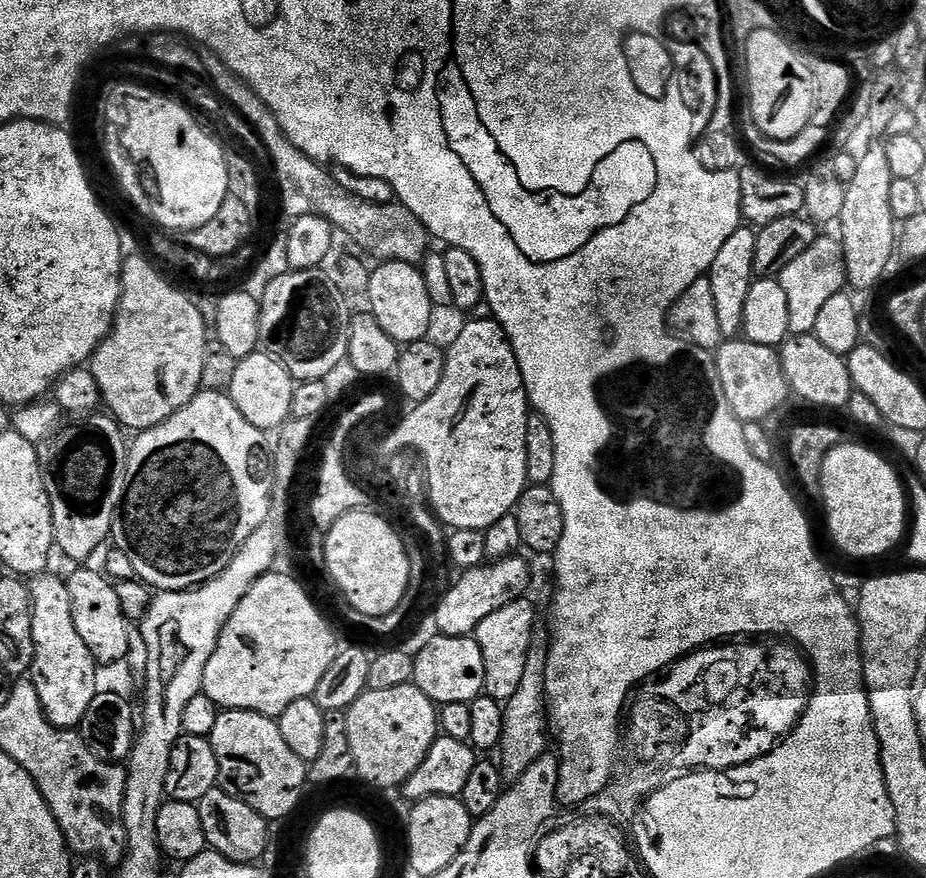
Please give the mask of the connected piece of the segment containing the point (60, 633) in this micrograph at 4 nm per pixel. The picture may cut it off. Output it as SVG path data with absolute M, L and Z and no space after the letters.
M52 575L33 576L28 584L28 593L32 599L32 633L34 634L34 654L36 655L30 679L38 690L38 698L42 702L44 713L49 722L56 728L76 730L79 729L82 722L82 714L86 714L86 706L90 706L90 702L94 702L96 697L98 665L90 654L90 650L86 650L86 642L82 642L78 630L74 630L74 614L70 606L70 590L67 583Z

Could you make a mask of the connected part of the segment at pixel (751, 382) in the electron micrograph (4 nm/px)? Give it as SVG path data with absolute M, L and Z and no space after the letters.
M743 338L725 339L715 349L718 382L722 382L722 394L730 402L730 410L739 420L764 422L771 412L776 412L790 396L788 379L782 370L780 353L770 346L758 346Z

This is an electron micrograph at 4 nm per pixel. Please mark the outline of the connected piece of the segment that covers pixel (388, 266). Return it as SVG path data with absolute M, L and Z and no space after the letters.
M390 260L373 267L366 295L367 307L378 326L382 326L382 330L386 330L386 334L390 334L390 338L394 338L397 344L413 344L415 340L425 339L429 335L428 327L432 324L434 305L430 294L426 294L423 271L417 265Z

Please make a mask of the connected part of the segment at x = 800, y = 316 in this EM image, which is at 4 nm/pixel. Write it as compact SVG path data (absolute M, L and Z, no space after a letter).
M821 235L806 250L806 254L798 254L794 262L790 262L778 273L778 279L782 290L786 290L786 303L790 309L790 333L793 336L813 335L818 326L818 314L822 306L826 306L829 298L834 294L845 291L846 262L844 261L844 248L839 239Z

